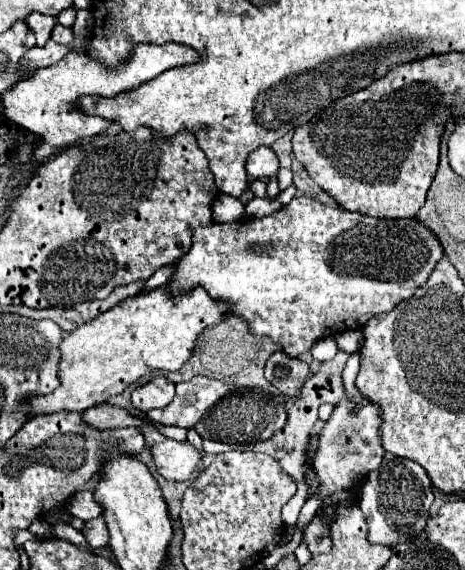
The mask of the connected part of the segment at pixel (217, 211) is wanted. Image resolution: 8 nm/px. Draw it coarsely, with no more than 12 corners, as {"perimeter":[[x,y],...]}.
{"perimeter":[[219,194],[213,202],[215,222],[237,222],[245,206],[233,196]]}

